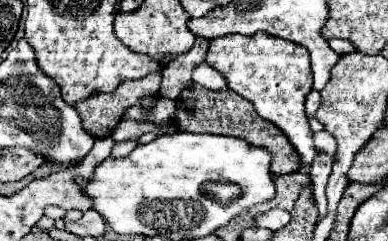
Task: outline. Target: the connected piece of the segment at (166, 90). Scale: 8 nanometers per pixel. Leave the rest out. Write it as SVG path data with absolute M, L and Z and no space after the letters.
M197 37L193 43L193 49L177 55L177 59L173 59L165 69L163 69L163 81L161 81L161 97L167 99L175 99L191 81L191 71L193 67L197 67L199 63L205 61L205 53L209 49L209 41Z

